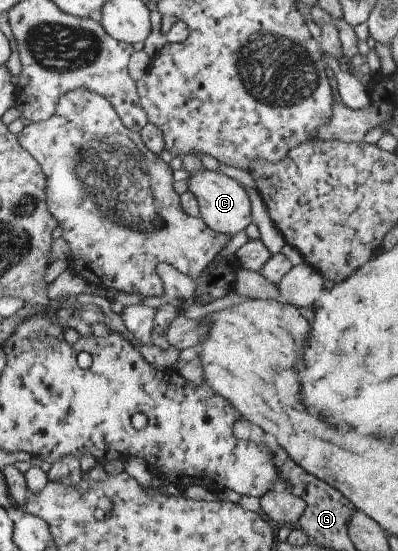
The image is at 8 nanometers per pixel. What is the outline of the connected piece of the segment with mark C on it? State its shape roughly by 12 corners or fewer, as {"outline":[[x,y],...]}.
{"outline":[[217,171],[189,173],[187,191],[213,232],[232,237],[251,222],[248,196]]}

